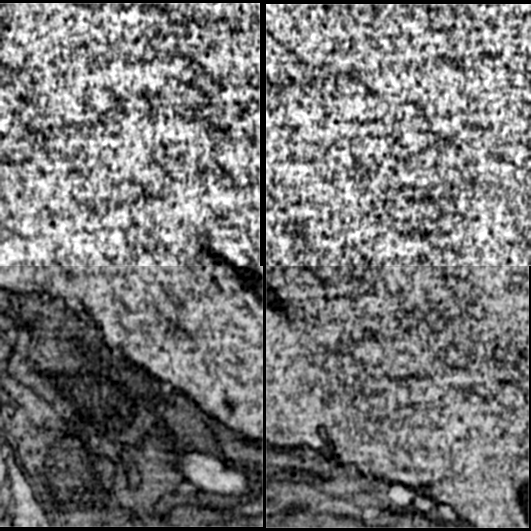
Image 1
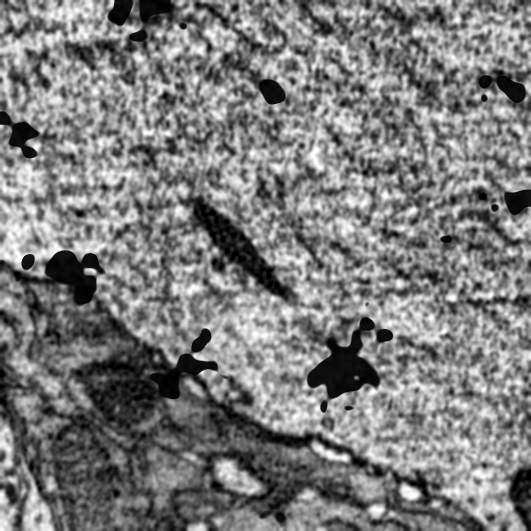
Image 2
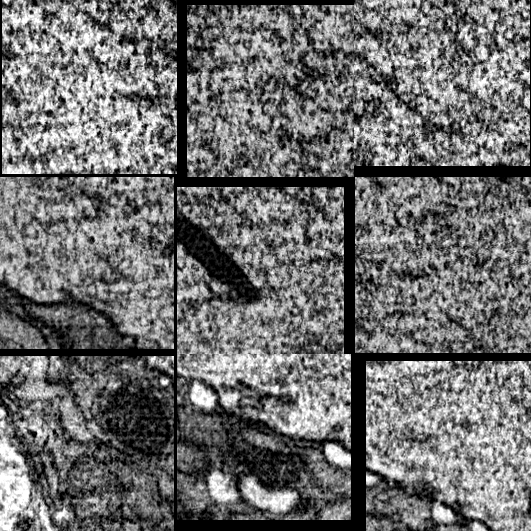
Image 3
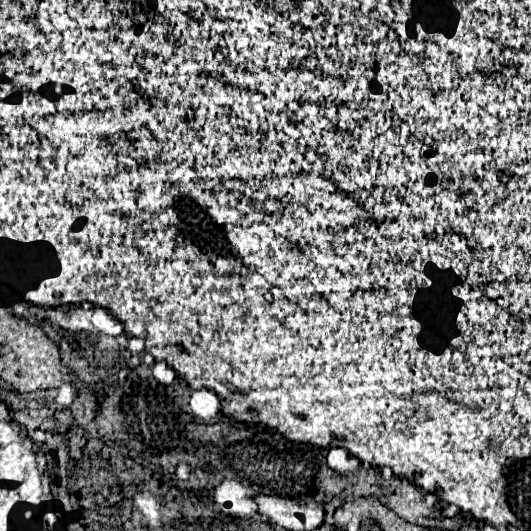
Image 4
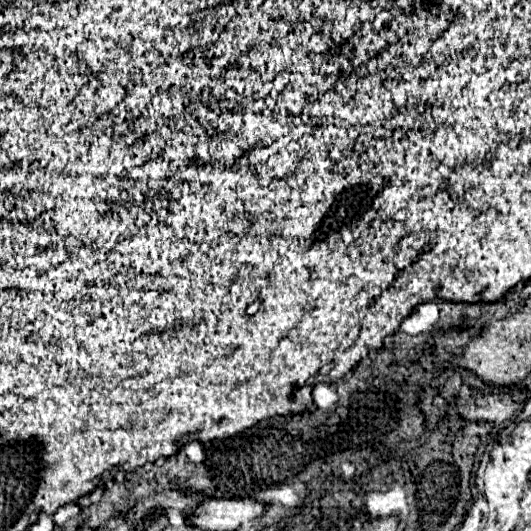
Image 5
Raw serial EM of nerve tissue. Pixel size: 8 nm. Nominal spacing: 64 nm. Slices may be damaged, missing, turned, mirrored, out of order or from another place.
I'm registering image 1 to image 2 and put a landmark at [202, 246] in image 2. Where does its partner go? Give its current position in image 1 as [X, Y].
[185, 259]

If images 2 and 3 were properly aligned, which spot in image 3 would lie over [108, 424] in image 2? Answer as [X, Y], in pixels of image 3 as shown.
[118, 453]

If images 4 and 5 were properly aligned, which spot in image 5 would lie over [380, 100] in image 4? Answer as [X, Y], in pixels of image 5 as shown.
[150, 100]

